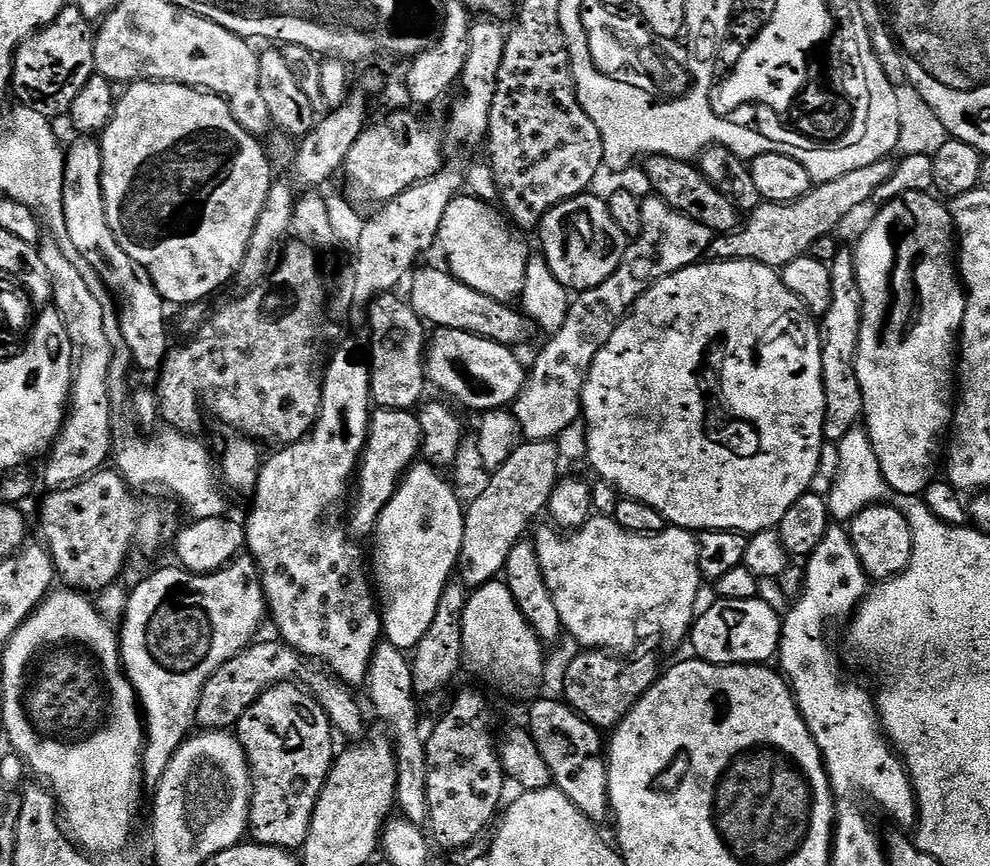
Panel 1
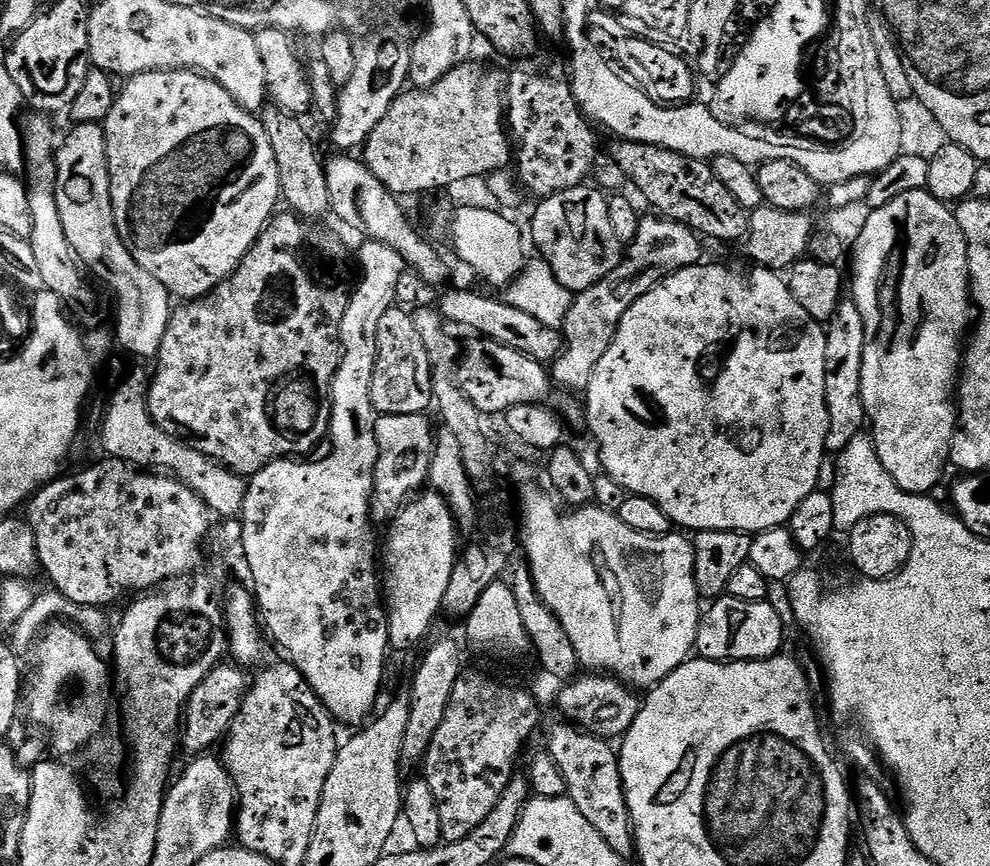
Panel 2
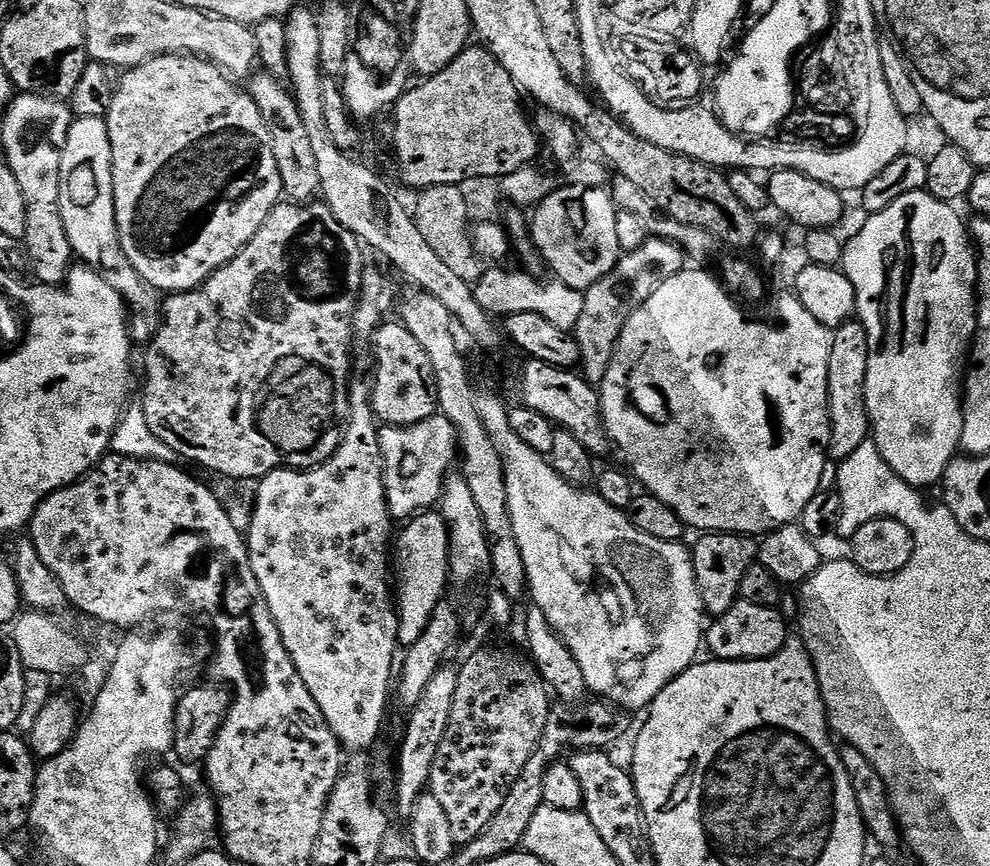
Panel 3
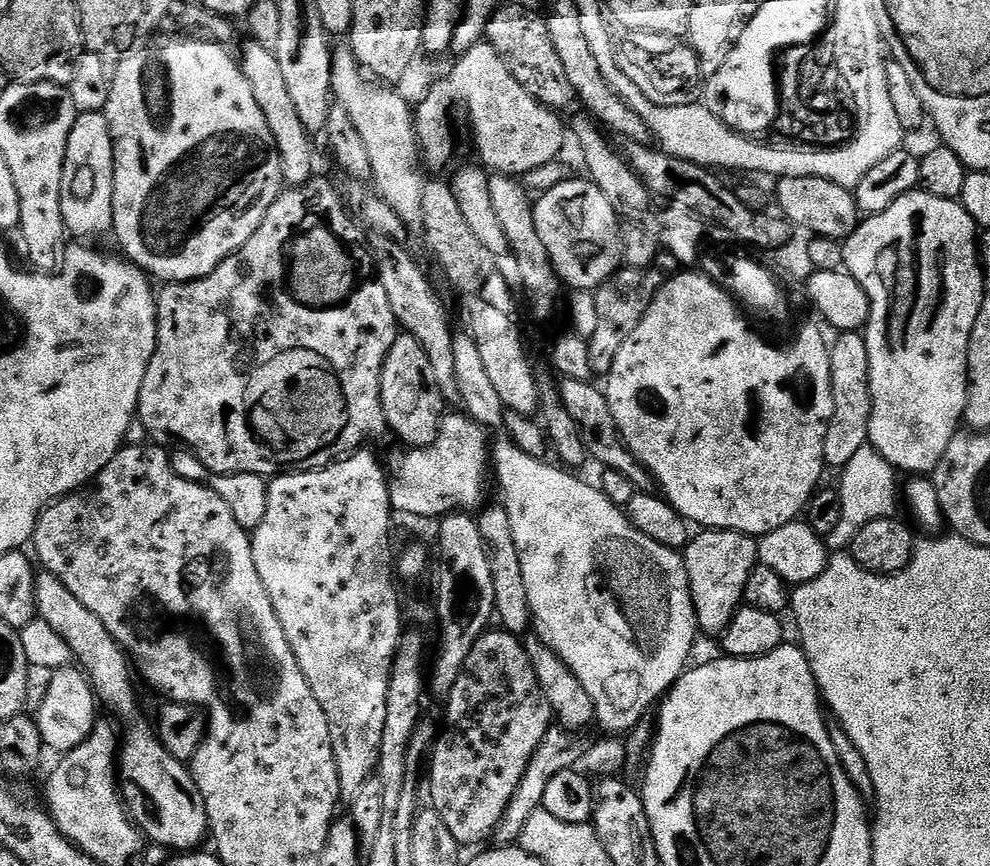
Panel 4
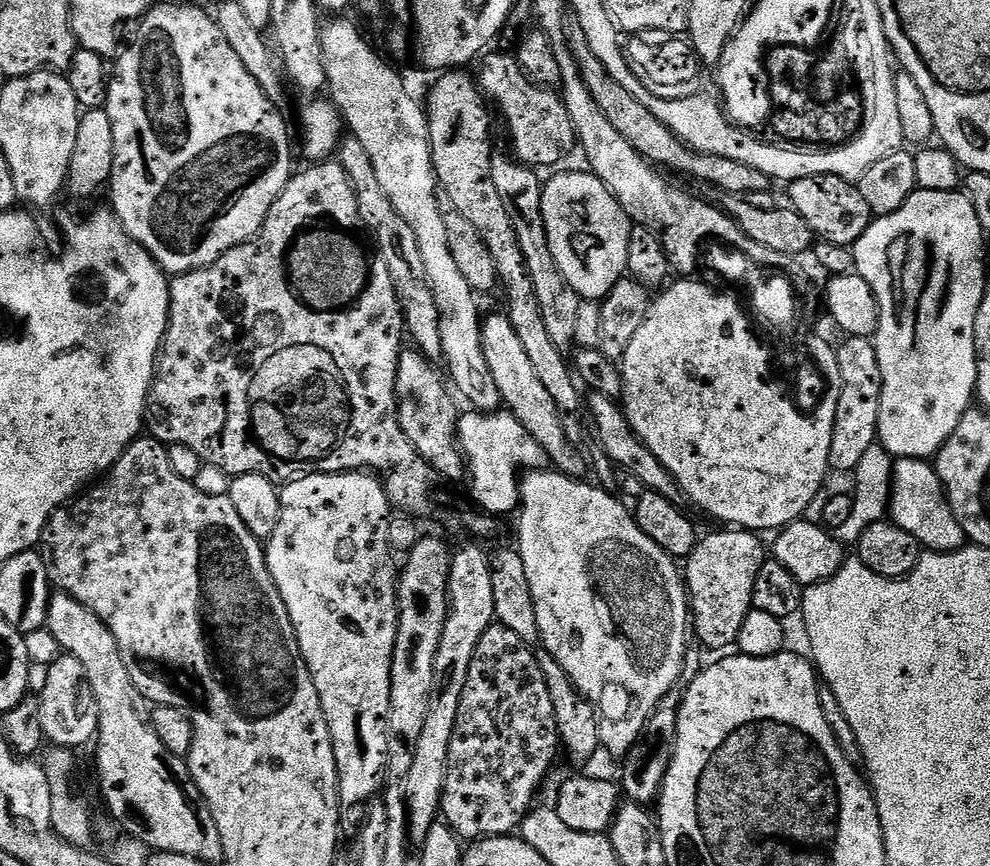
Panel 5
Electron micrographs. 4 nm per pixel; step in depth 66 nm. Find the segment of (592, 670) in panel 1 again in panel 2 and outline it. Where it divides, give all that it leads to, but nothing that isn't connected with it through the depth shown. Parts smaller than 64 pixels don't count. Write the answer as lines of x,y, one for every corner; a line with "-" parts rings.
583,674
567,681
563,685
560,697
556,700
555,707
565,721
583,728
585,732
600,736
609,742
623,738
634,726
634,718
640,713
641,697
629,685
623,684
615,676
607,674

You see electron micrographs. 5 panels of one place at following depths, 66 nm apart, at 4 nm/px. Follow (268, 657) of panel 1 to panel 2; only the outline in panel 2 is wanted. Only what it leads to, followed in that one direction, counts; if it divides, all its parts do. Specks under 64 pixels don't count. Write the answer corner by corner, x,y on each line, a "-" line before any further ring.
221,662
213,668
212,673
190,694
190,698
184,703
182,713
182,731
178,740
188,754
208,754
213,751
212,747
219,745
227,737
228,731
244,701
244,695
250,687
249,677
244,677
245,669
232,662

